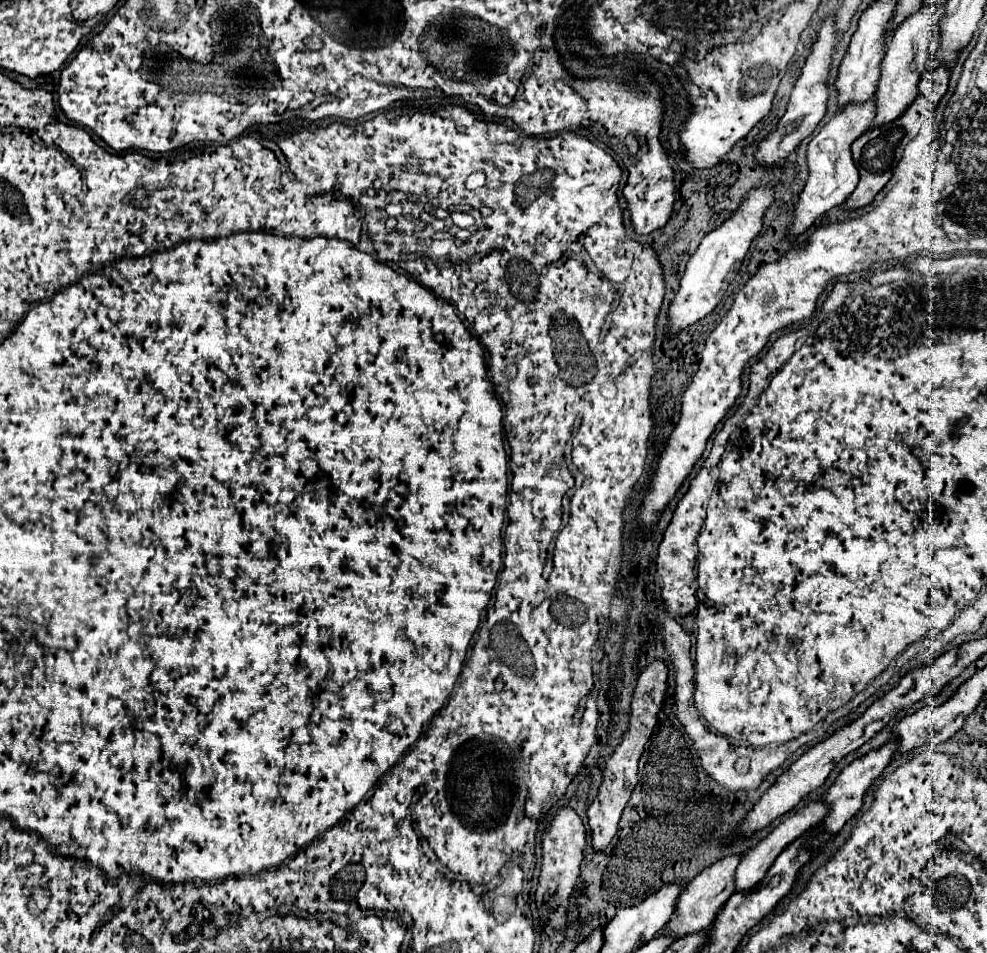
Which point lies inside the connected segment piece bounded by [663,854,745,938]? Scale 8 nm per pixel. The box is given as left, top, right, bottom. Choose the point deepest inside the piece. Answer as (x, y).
(708, 892)

